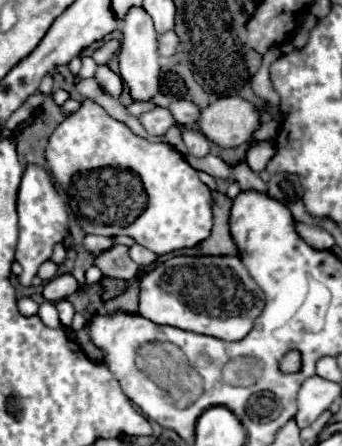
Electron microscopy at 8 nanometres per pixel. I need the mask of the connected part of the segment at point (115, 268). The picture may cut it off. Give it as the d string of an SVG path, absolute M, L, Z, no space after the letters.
M117 245L101 255L95 257L95 265L111 277L119 277L119 279L137 279L141 267L129 257L129 247L127 245Z

